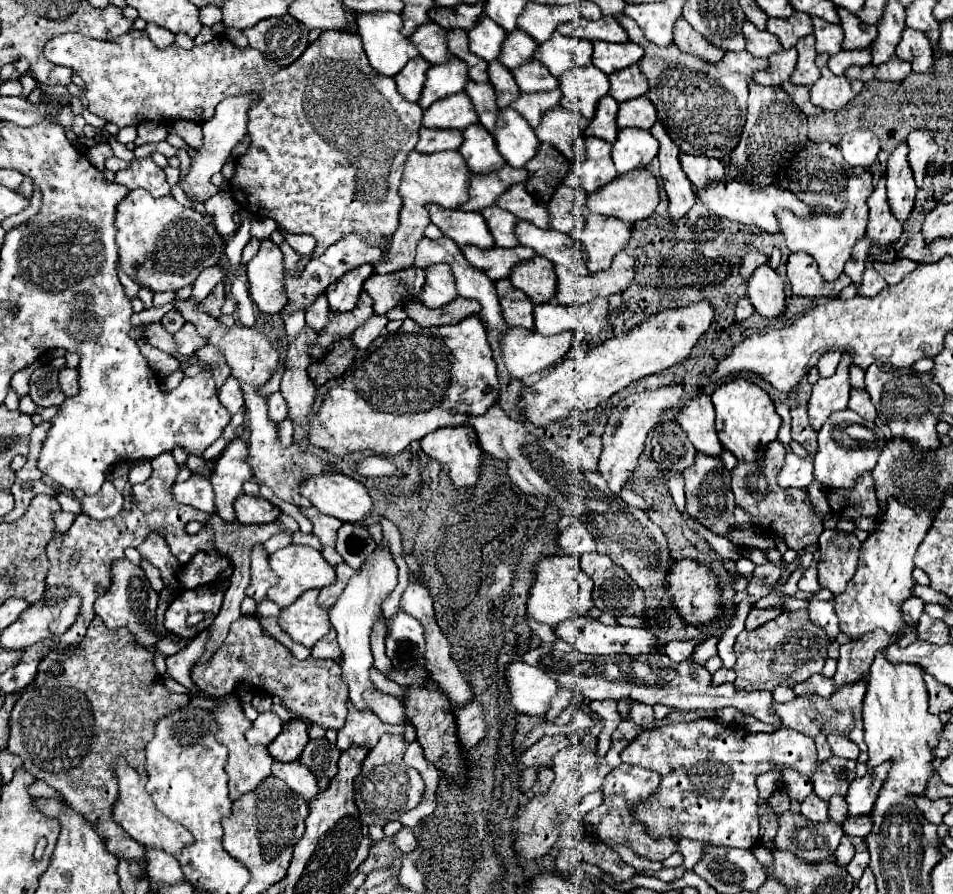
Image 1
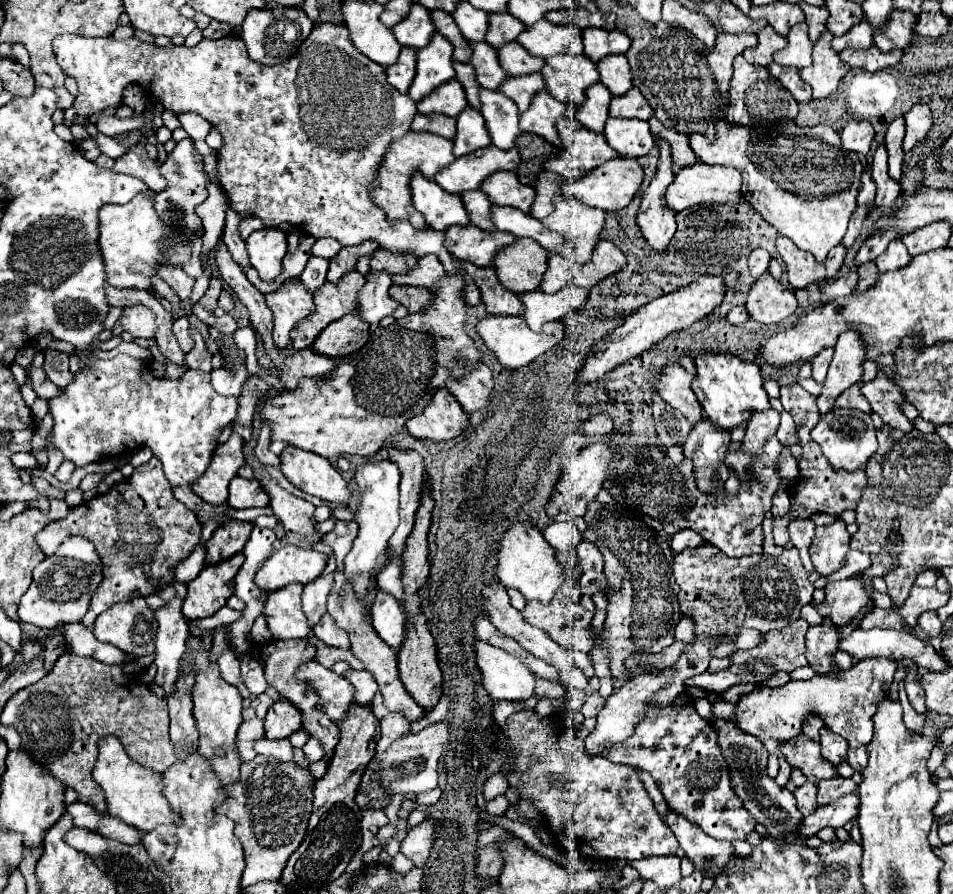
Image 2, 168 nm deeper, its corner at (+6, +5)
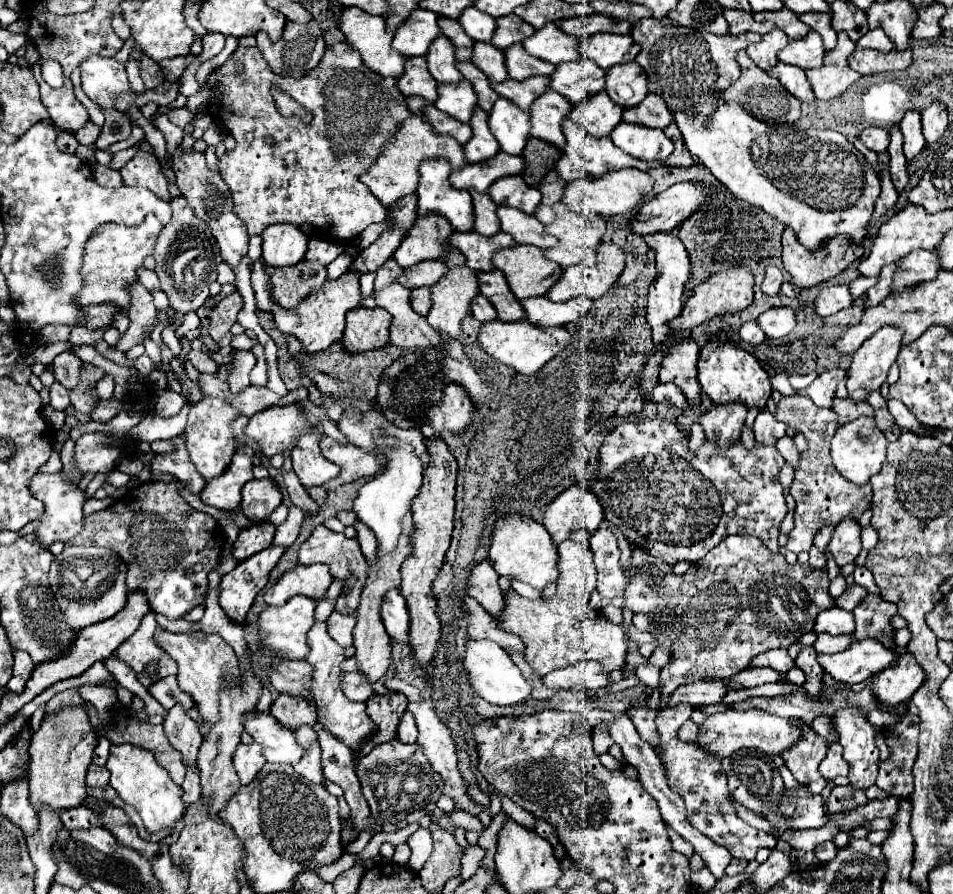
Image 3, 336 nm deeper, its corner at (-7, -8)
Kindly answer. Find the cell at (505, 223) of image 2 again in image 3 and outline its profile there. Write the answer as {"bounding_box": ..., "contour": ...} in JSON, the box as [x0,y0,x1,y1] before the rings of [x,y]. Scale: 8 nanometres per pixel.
{"bounding_box":[497,207,557,249],"contour":[[[497,207],[497,217],[501,221],[501,231],[509,233],[515,243],[537,245],[541,249],[549,249],[557,243],[557,239],[545,231],[545,225],[541,221],[537,221],[533,215],[523,213],[521,209]]]}

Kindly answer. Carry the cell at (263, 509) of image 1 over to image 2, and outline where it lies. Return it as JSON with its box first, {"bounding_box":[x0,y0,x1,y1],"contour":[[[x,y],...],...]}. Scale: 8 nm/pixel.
{"bounding_box":[228,478,268,508],"contour":[[[236,478],[230,482],[230,496],[228,506],[230,508],[252,508],[252,506],[240,506],[240,504],[268,504],[268,496],[260,486],[256,486],[256,480],[244,480]]]}

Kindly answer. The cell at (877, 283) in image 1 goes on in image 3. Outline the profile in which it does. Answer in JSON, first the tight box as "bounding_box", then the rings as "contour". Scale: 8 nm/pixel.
{"bounding_box":[813,285,853,317],"contour":[[[833,285],[833,287],[821,289],[821,293],[813,301],[813,307],[819,317],[827,317],[827,315],[839,313],[841,309],[851,307],[851,303],[853,303],[853,299],[851,299],[849,287],[847,285]]]}

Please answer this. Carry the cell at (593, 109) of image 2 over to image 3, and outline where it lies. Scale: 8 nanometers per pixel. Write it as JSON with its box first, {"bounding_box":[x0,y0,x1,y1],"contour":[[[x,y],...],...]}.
{"bounding_box":[568,91,623,137],"contour":[[[599,91],[574,105],[568,118],[593,137],[605,137],[617,127],[617,123],[621,123],[621,115],[623,107],[613,103],[605,91]]]}

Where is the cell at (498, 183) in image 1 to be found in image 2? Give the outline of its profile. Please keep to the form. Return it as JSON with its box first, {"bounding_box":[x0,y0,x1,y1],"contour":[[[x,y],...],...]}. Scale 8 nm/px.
{"bounding_box":[436,146,520,194],"contour":[[[486,146],[484,150],[476,150],[468,156],[460,156],[436,174],[436,184],[450,194],[464,194],[468,190],[478,190],[480,184],[502,170],[516,170],[520,164],[520,154],[516,148],[504,152],[496,146]]]}

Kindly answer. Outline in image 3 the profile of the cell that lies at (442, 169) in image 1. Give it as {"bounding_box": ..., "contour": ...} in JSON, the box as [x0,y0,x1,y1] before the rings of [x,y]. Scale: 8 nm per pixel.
{"bounding_box":[361,113,465,207],"contour":[[[423,113],[411,115],[405,119],[399,127],[399,131],[381,147],[379,157],[373,161],[369,171],[361,175],[361,181],[373,191],[373,195],[385,205],[385,207],[395,207],[395,203],[403,197],[409,195],[417,189],[417,179],[419,179],[419,163],[423,159],[437,159],[437,157],[447,157],[451,159],[451,167],[459,169],[465,165],[463,157],[463,147],[449,135],[435,135],[429,127],[429,123],[423,121]]]}

